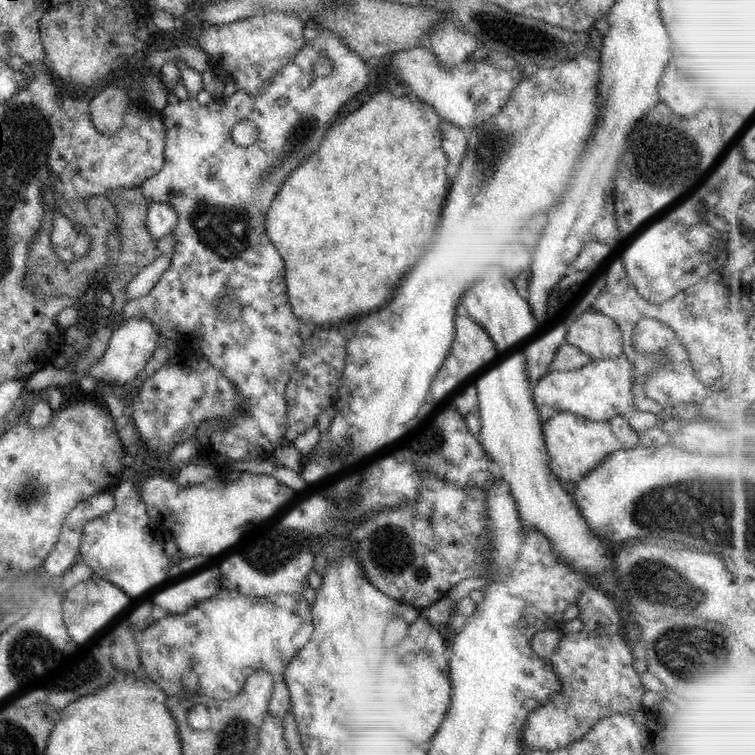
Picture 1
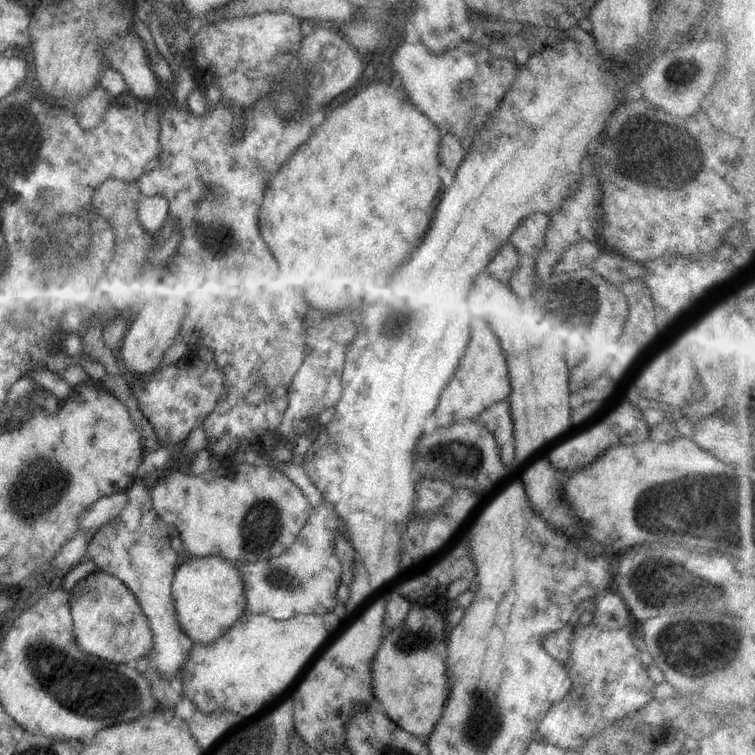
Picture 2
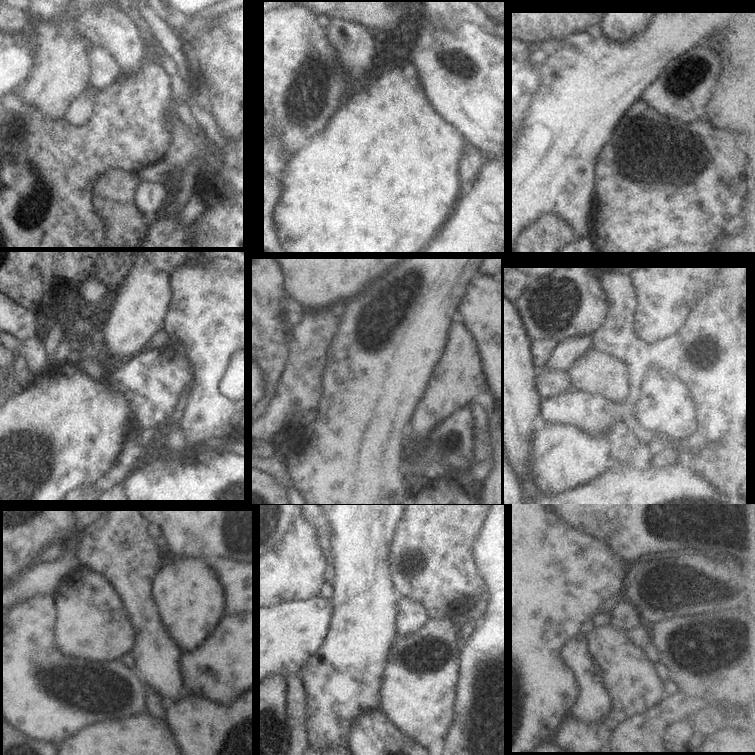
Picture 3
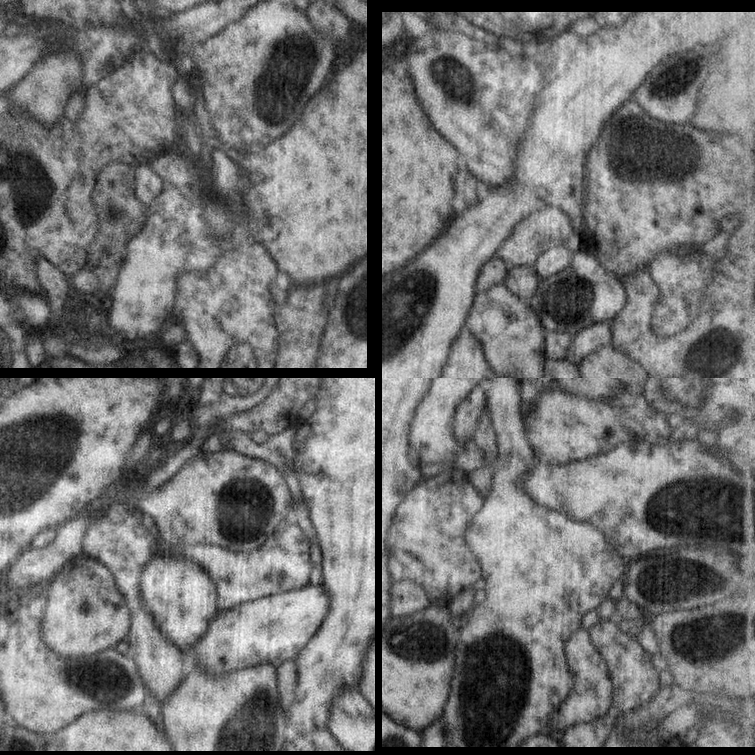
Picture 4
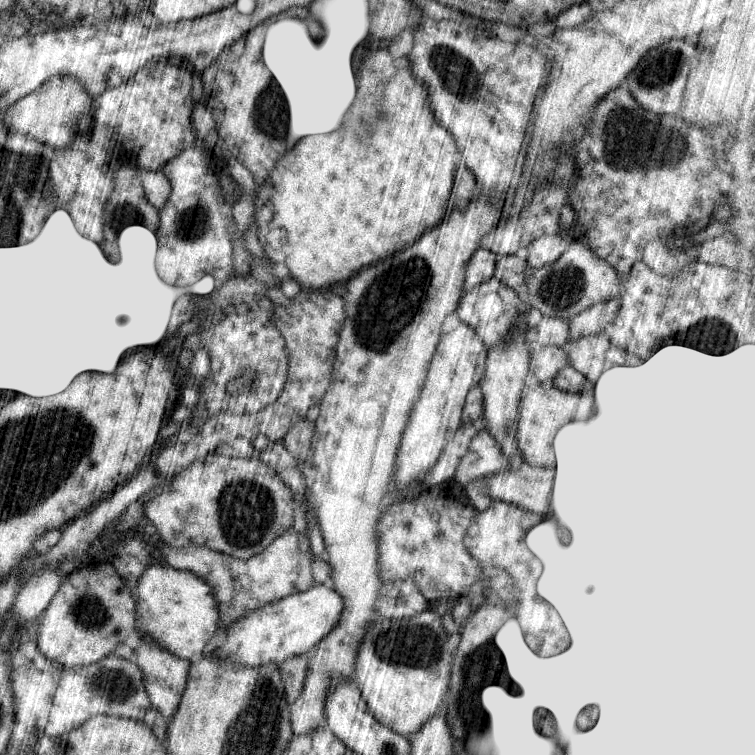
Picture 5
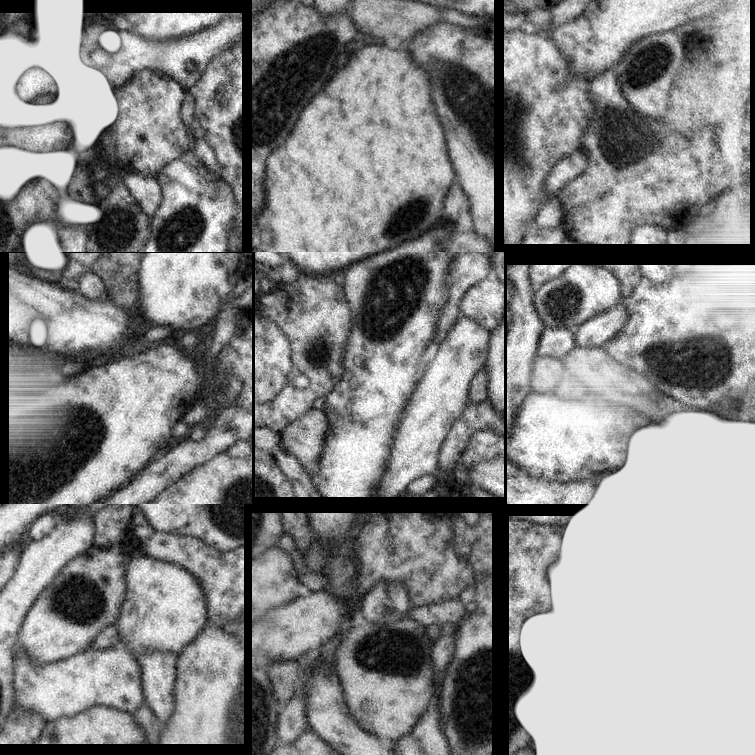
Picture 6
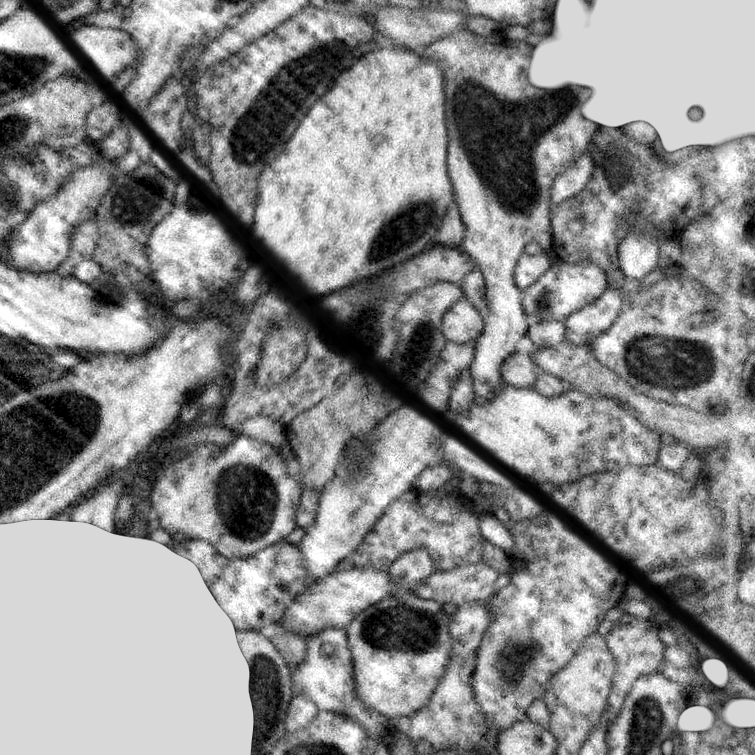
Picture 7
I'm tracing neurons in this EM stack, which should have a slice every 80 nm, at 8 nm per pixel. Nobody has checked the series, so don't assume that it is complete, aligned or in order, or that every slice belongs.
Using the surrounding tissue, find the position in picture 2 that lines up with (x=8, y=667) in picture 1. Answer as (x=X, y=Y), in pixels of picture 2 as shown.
(x=13, y=661)

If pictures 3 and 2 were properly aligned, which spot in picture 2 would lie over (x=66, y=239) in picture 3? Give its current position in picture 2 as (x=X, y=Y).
(x=71, y=248)

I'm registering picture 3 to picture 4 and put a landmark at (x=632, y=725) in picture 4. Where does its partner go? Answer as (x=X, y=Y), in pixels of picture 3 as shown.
(x=636, y=730)

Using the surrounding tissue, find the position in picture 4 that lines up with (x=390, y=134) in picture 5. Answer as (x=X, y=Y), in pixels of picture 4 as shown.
(x=394, y=146)

